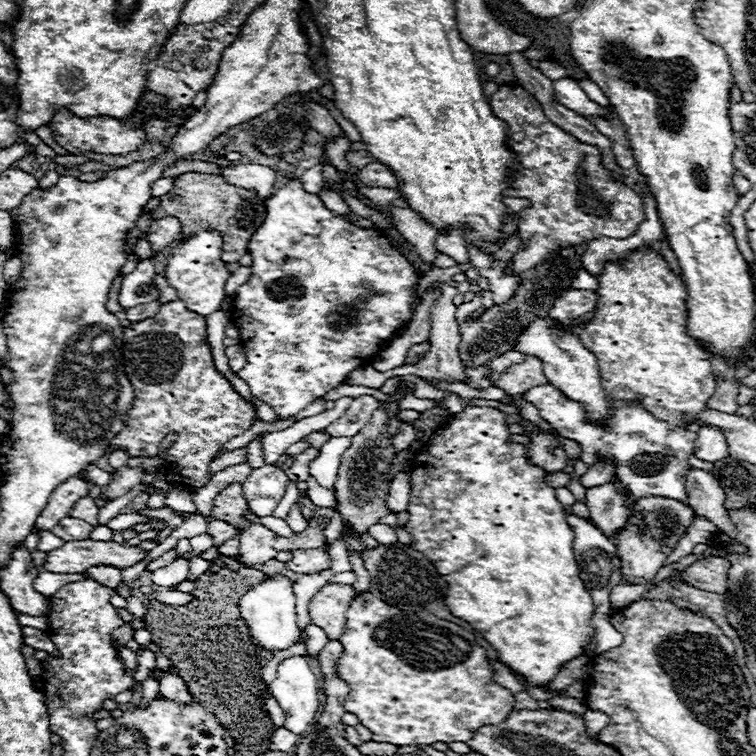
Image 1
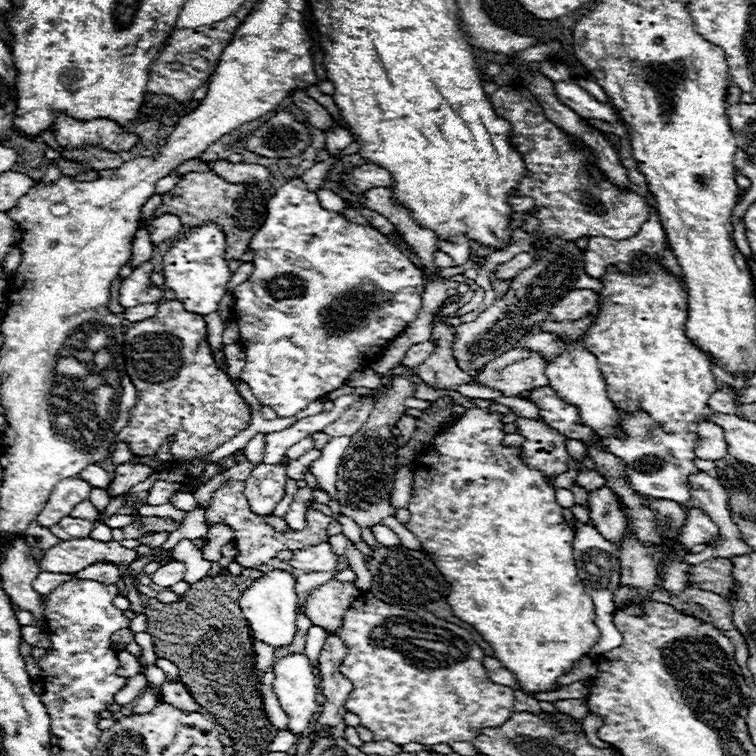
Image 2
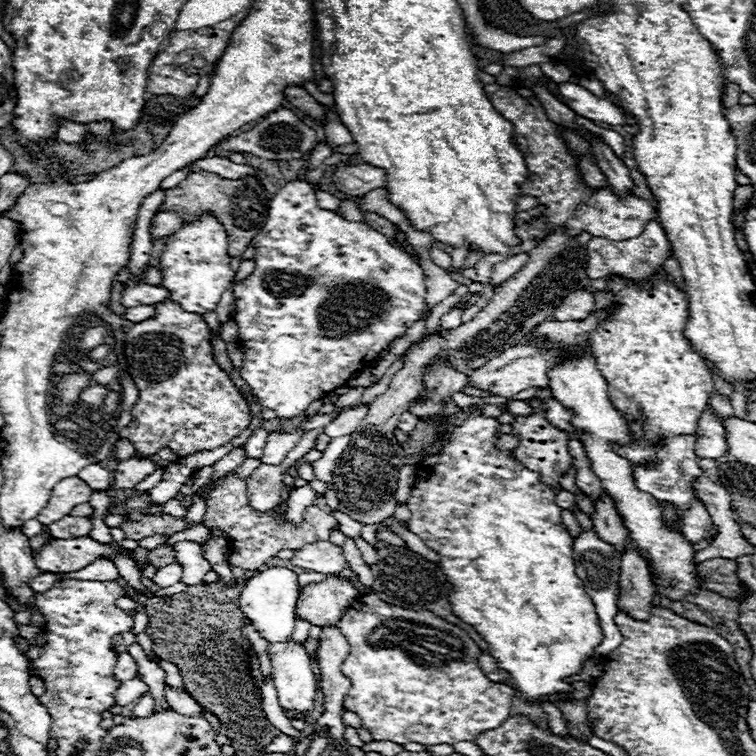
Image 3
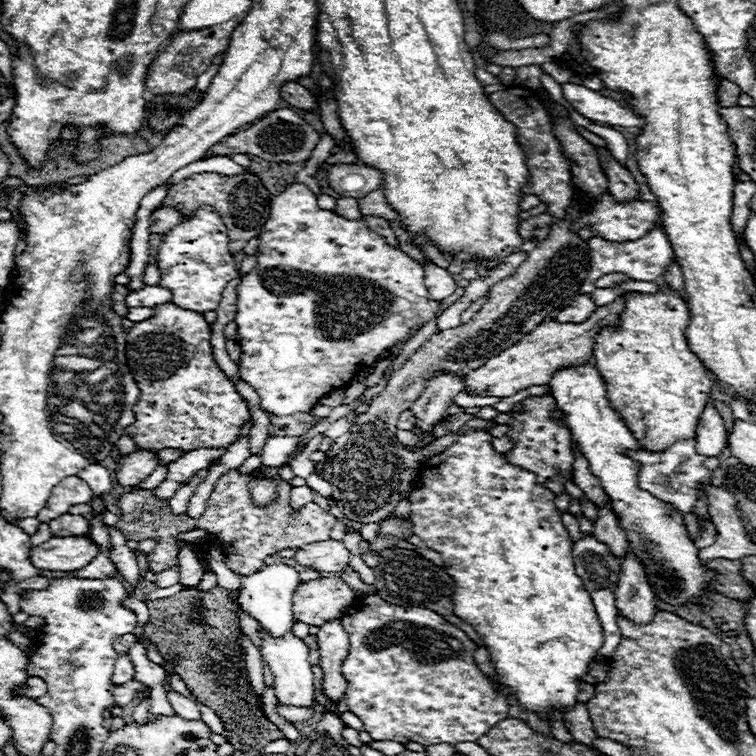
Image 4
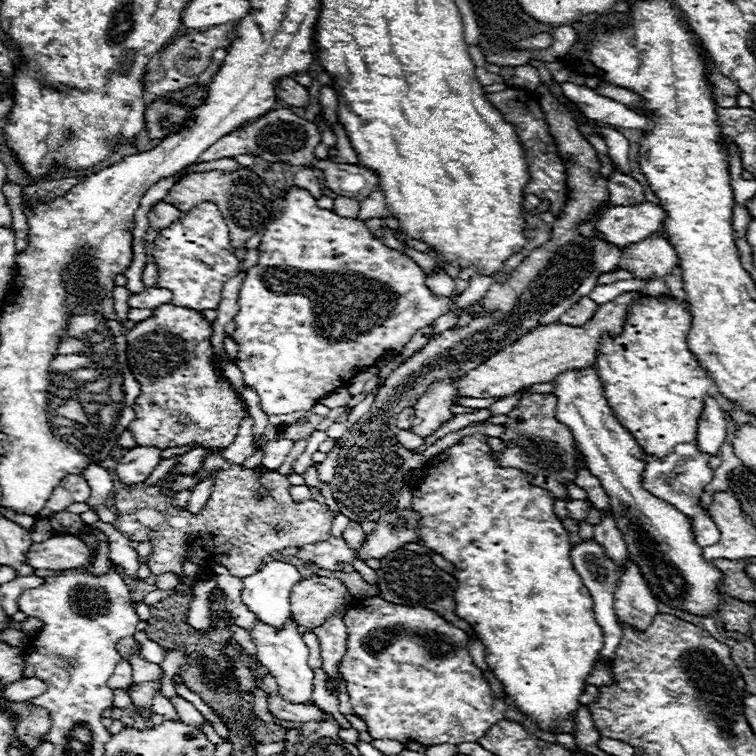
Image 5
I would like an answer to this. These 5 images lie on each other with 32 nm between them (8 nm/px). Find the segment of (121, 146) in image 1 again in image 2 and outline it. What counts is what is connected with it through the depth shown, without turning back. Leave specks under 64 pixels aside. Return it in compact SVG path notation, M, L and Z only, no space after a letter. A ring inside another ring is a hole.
M60 112L54 118L54 136L56 136L56 142L68 150L96 146L100 150L124 152L134 148L140 142L136 134L130 134L114 120L96 118L96 120L82 122L82 120L70 118L64 112Z

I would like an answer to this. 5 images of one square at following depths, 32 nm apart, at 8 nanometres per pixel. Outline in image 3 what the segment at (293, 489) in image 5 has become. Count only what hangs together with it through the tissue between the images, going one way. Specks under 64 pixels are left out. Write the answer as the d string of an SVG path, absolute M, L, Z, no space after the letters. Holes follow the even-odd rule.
M304 486L304 488L296 488L292 494L290 494L290 502L288 502L288 516L286 520L294 526L302 526L304 522L304 510L314 502L314 490L310 486Z

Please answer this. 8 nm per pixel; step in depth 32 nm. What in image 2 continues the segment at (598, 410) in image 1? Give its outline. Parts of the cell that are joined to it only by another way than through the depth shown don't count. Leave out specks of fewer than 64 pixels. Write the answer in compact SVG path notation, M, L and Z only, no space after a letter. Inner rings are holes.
M536 322L528 334L522 336L520 344L522 348L530 350L530 352L538 352L544 360L546 360L546 370L544 374L548 376L552 388L556 388L558 396L562 396L566 402L570 404L576 404L580 408L580 422L582 424L588 424L590 428L594 428L596 432L604 434L604 436L612 436L612 434L618 434L616 430L616 422L618 422L618 416L616 416L616 408L614 404L608 400L606 396L606 384L602 380L602 374L598 370L598 364L596 364L596 356L592 352L588 352L580 342L576 340L560 340L558 336L550 334L550 332L544 332L542 330L542 324L544 322Z

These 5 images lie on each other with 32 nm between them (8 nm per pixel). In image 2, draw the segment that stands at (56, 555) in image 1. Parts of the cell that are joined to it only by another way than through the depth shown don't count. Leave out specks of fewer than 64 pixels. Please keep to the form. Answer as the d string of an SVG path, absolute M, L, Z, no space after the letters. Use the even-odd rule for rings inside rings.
M64 540L58 546L44 550L40 568L58 574L76 574L96 562L108 562L114 566L132 564L138 560L134 548L124 548L118 542L98 542L98 540Z

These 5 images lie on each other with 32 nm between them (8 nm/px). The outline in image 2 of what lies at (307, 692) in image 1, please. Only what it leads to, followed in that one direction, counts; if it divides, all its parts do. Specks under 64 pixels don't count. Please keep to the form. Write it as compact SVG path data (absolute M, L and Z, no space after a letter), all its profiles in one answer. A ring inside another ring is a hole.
M292 654L292 656L280 658L274 666L274 674L276 674L276 680L274 680L272 688L274 688L274 694L276 694L282 710L288 714L288 730L294 734L302 734L310 726L310 722L318 710L316 694L318 694L320 680L314 676L310 660L304 654Z

